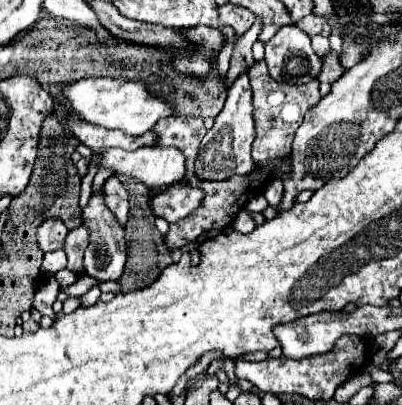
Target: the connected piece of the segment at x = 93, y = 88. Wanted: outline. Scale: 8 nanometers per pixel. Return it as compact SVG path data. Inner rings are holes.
M81 78L75 82L63 82L61 84L61 96L69 102L71 110L91 122L99 124L103 128L117 128L123 130L129 136L141 136L149 132L159 118L169 116L173 110L167 102L161 98L155 98L147 92L145 84L133 82L133 80L115 80L115 78Z

